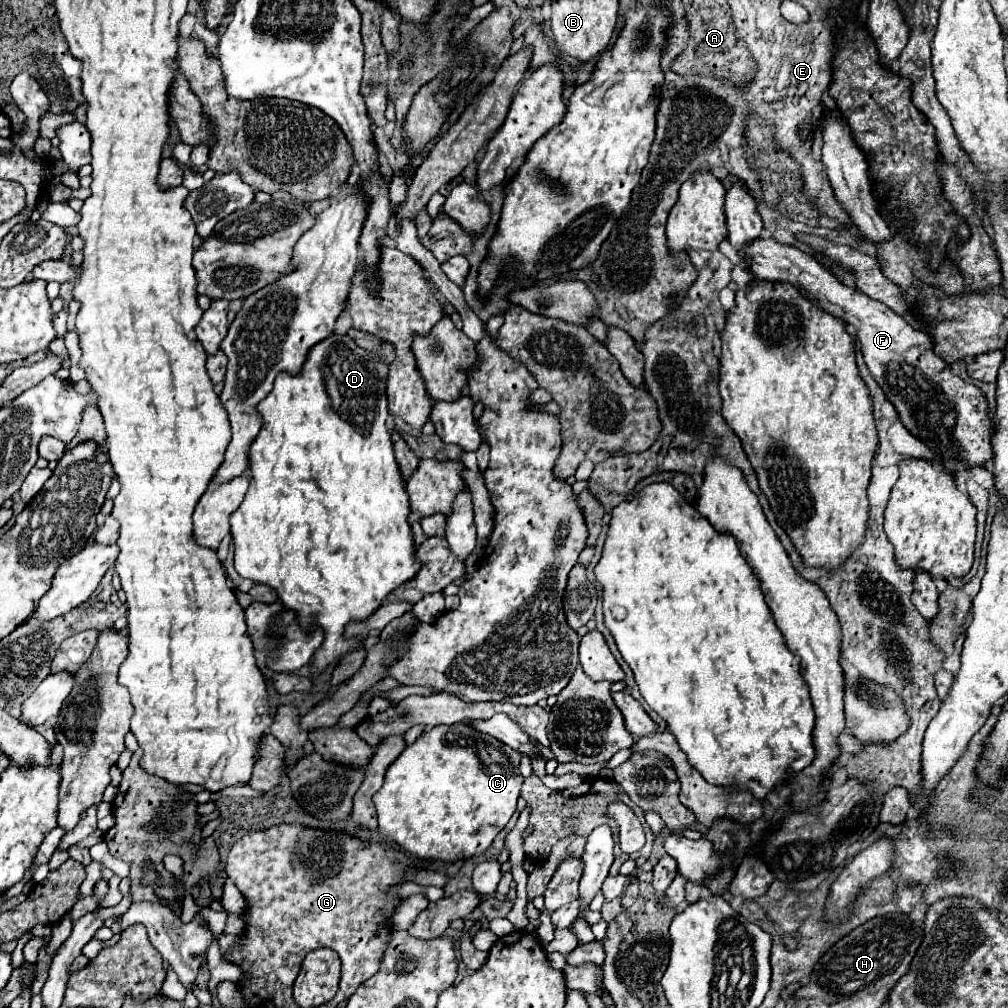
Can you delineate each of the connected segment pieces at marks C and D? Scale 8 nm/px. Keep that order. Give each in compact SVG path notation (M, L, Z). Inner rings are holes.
M468 722L434 726L390 764L382 790L374 796L380 836L404 852L426 860L468 860L482 854L516 810L524 778L518 772L520 754L504 742L474 730Z
M332 334L330 338L322 340L320 346L314 346L310 350L310 358L306 360L306 366L302 368L304 372L298 376L290 374L278 374L274 382L274 390L258 404L258 412L264 416L262 430L258 438L250 446L250 488L246 492L246 498L242 506L230 516L232 524L232 538L236 546L236 556L234 556L234 568L242 578L250 578L258 584L266 584L272 590L276 590L282 606L286 610L294 610L298 616L298 624L314 632L316 628L324 630L324 642L322 646L314 652L312 662L310 662L310 672L312 674L322 674L332 662L342 658L346 652L358 648L364 644L362 638L346 638L344 630L350 622L364 622L374 610L380 608L384 598L398 586L410 582L418 570L420 562L416 560L416 546L414 546L414 536L412 528L408 524L408 514L410 514L410 504L408 504L408 494L404 488L404 480L400 474L400 468L394 460L394 450L390 442L390 432L386 428L386 418L388 418L388 400L386 400L386 380L378 372L378 362L366 352L364 348L356 346L348 336L336 336Z

